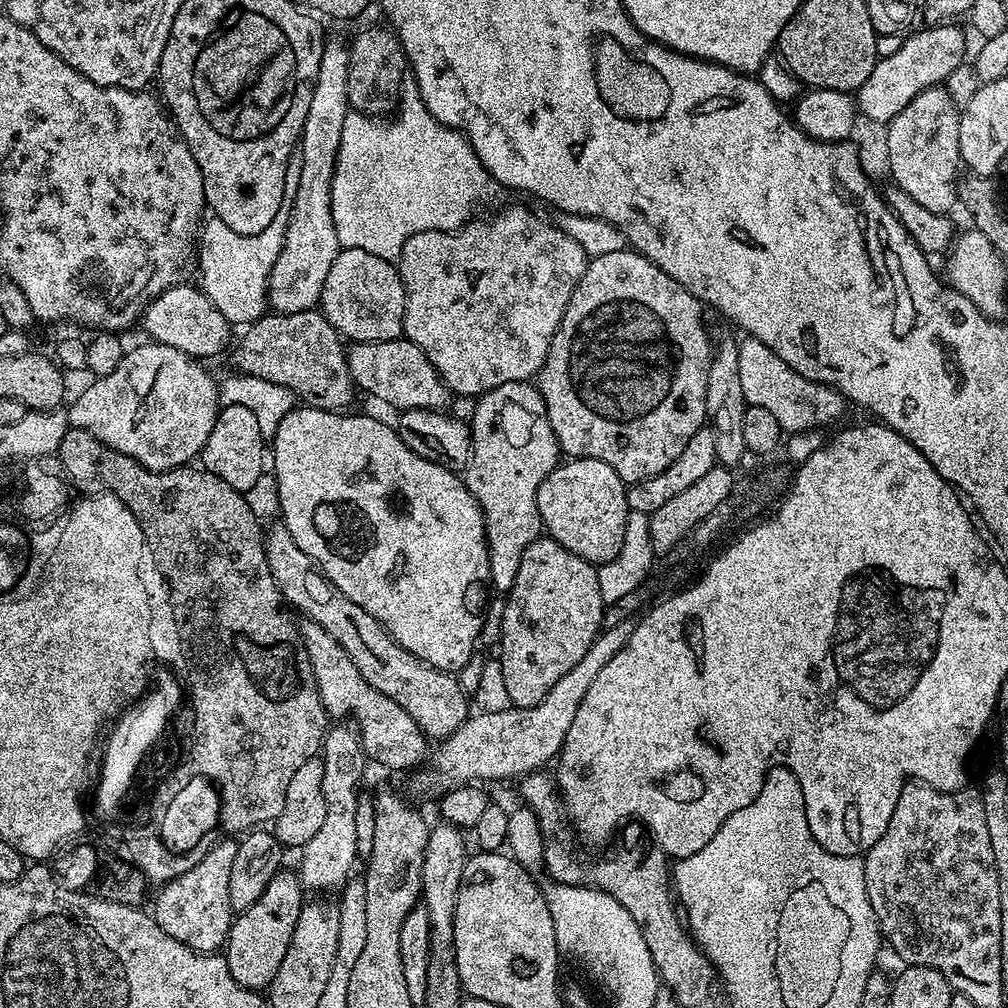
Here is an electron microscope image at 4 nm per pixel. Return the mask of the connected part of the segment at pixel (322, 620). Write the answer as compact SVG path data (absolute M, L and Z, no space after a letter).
M276 522L272 529L267 529L264 537L266 558L270 562L270 574L274 574L274 582L278 586L285 605L297 608L301 617L313 620L330 638L334 638L350 654L354 666L358 666L358 674L374 686L386 698L394 698L414 722L423 730L425 737L443 738L454 734L470 715L470 700L460 688L457 677L451 672L439 672L422 662L414 654L410 654L392 635L358 602L350 602L342 590L338 590L328 582L318 565L303 552L290 538L290 530L286 530L283 522Z

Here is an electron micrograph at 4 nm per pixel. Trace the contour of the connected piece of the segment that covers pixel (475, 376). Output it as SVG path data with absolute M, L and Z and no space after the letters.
M504 208L497 216L488 221L473 219L463 228L454 232L439 232L426 230L422 234L414 234L406 238L406 246L402 246L402 254L398 261L398 271L404 283L406 294L406 310L404 311L404 336L414 342L430 358L440 379L444 381L449 393L460 396L479 398L484 393L502 386L506 382L519 380L531 381L544 365L546 354L550 350L550 342L562 322L562 314L566 314L566 306L570 302L570 294L574 294L574 286L582 278L586 270L589 257L584 255L582 246L570 234L564 232L563 227L547 224L540 216L535 216L528 208Z

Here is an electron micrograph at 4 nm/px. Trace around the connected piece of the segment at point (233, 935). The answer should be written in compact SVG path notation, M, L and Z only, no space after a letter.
M281 870L276 873L274 878L270 878L266 890L262 890L262 898L258 898L258 902L254 902L254 906L250 906L233 919L226 941L226 959L230 966L230 974L234 978L234 982L238 982L238 986L264 990L271 985L274 974L278 974L278 966L282 966L282 958L286 958L290 938L294 938L294 926L298 926L298 914L304 908L305 903L306 892L301 885L299 875L295 871Z

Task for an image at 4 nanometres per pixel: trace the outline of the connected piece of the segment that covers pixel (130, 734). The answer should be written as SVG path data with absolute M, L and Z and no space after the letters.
M164 666L158 670L158 678L147 689L148 694L138 704L128 709L113 728L104 748L102 756L102 766L100 768L100 778L96 790L96 802L94 802L94 812L112 812L114 802L122 792L129 792L129 779L132 778L133 769L140 758L140 752L147 748L160 731L161 724L166 718L175 715L176 708L180 702L180 692L182 696L182 686L169 667Z

